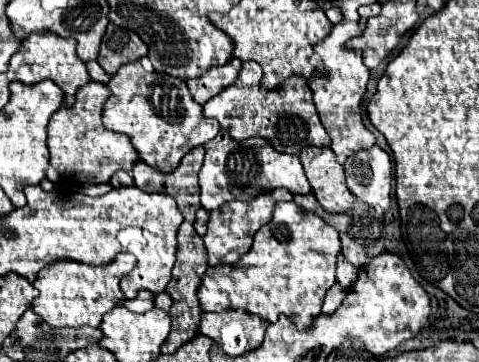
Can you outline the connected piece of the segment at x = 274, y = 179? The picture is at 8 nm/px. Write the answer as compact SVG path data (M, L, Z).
M220 131L212 141L204 143L204 147L206 157L200 169L200 189L202 207L206 211L212 211L230 201L252 201L262 191L272 191L276 187L286 187L290 193L312 191L300 159L276 151L266 139L250 137L244 141L234 141L226 131Z

